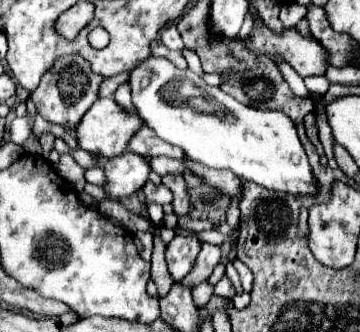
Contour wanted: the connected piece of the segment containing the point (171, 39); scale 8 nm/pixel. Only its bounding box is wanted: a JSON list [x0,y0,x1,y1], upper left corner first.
[161,24,185,50]

